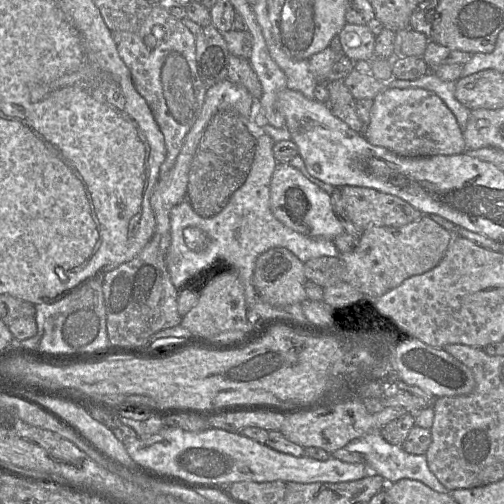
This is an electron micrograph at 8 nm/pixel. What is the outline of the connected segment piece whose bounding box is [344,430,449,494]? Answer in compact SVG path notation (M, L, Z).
M372 430L362 437L350 441L344 448L348 451L361 453L369 470L382 476L387 483L395 483L400 479L418 480L436 492L449 494L449 490L429 469L425 454L410 454L402 446L390 444L378 430Z

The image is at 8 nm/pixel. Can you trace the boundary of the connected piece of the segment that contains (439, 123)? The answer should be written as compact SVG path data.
M386 87L373 99L370 122L363 136L375 146L403 157L430 157L464 153L466 144L456 117L433 92L422 88Z

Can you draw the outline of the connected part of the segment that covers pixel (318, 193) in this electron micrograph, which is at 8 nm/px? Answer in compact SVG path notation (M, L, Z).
M279 163L272 175L270 207L277 220L303 235L334 239L345 232L333 210L331 195L289 163Z

